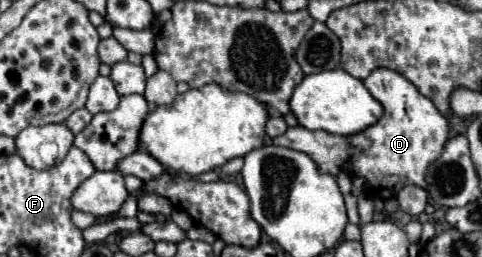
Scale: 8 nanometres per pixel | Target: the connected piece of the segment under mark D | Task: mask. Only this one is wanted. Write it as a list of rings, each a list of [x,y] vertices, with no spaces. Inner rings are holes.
[[[374,69],[364,87],[370,95],[382,103],[384,115],[364,131],[354,135],[332,135],[326,131],[310,131],[302,125],[288,127],[284,135],[274,137],[274,145],[296,149],[316,161],[320,173],[338,177],[340,171],[350,177],[366,179],[364,195],[370,199],[392,199],[402,187],[416,185],[426,189],[428,165],[440,157],[444,143],[448,141],[448,121],[440,115],[434,103],[424,97],[408,79],[392,69]]]

